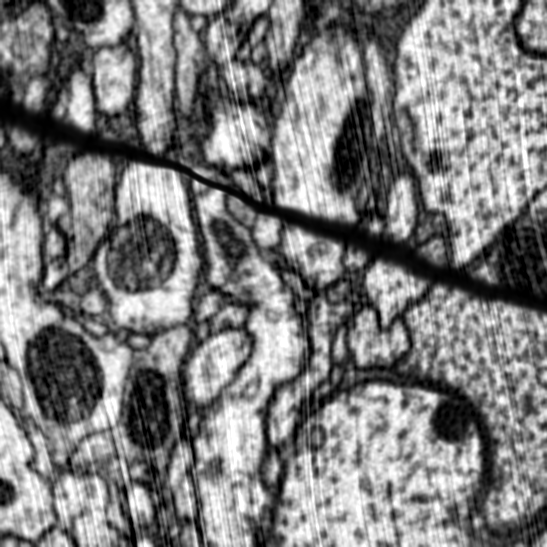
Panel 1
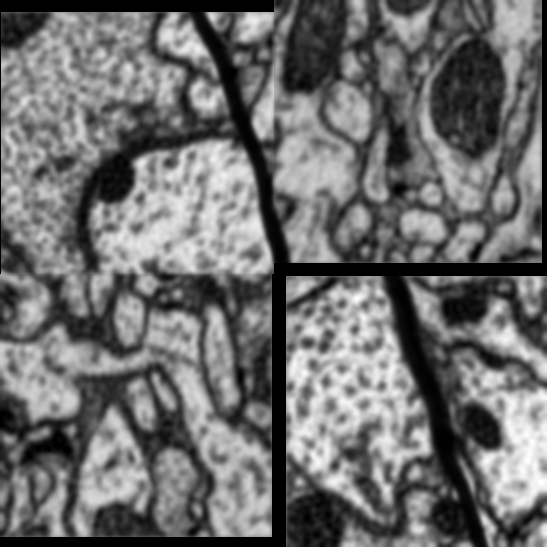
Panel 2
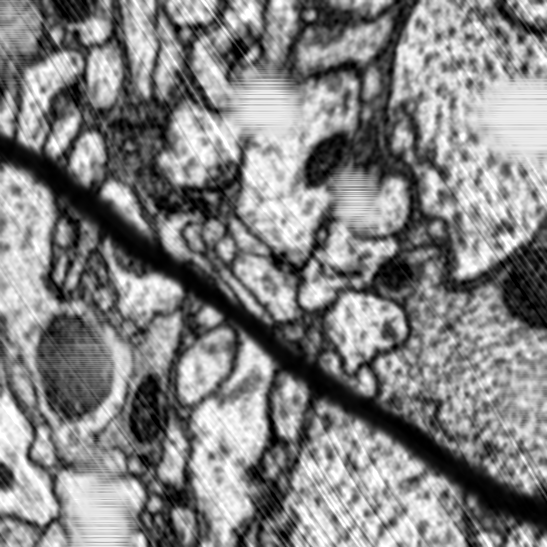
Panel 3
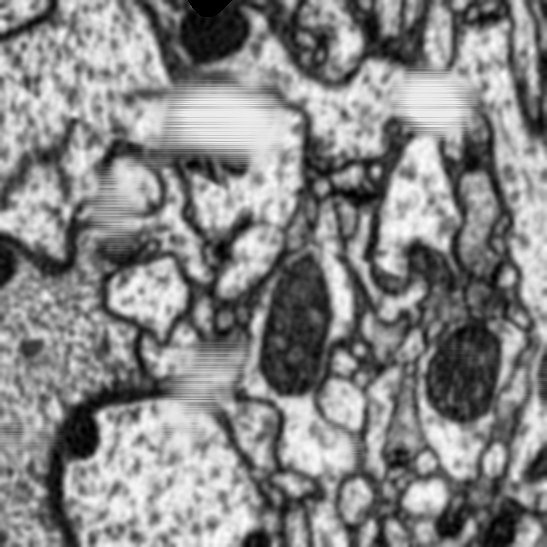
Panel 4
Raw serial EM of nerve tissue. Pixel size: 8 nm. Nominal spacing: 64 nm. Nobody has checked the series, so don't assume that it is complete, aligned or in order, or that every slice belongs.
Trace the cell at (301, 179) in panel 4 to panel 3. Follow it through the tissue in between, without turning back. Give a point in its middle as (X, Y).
(294, 158)

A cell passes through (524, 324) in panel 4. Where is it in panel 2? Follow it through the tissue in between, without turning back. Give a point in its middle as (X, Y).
(478, 5)

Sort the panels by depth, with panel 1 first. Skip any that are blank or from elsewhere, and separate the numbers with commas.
1, 3, 2, 4

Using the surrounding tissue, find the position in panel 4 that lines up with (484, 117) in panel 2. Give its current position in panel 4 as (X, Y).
(479, 389)

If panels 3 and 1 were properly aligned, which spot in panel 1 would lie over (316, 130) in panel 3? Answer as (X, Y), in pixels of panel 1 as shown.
(330, 125)

